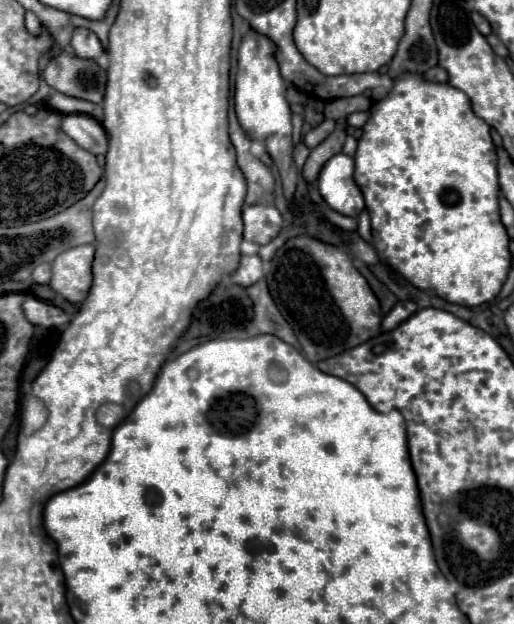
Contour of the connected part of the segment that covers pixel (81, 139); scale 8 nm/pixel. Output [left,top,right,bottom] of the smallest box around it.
[62,114,108,154]

